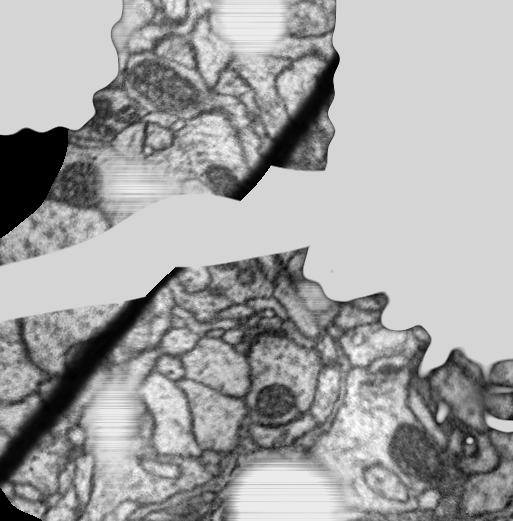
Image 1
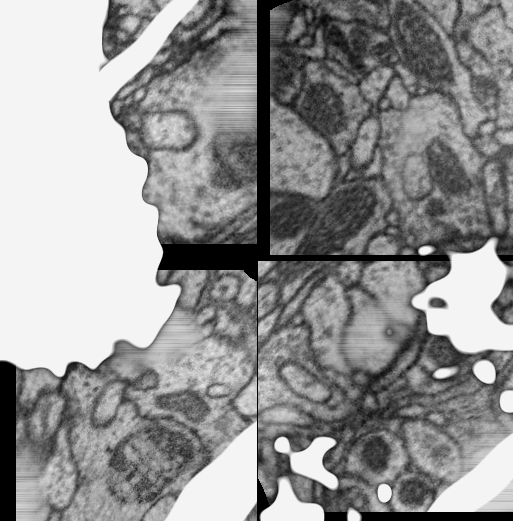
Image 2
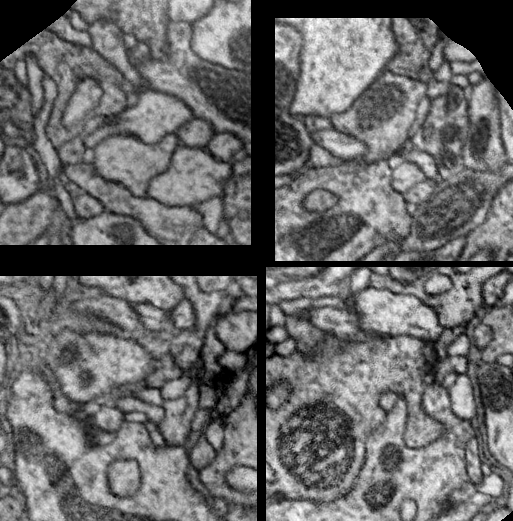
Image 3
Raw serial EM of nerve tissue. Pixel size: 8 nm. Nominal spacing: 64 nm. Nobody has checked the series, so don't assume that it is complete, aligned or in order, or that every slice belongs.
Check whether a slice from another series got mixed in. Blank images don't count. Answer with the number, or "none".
none

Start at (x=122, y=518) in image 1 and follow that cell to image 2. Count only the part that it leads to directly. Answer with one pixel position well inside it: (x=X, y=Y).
(x=285, y=414)

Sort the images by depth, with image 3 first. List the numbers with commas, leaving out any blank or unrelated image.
3, 2, 1

